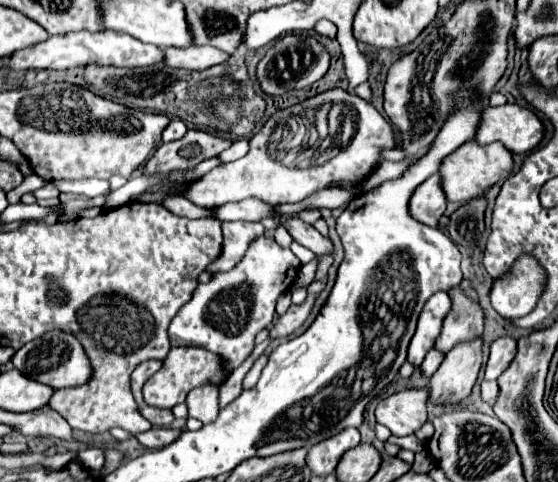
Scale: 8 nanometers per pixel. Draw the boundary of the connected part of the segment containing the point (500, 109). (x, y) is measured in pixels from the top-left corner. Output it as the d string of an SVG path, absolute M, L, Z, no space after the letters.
M504 104L488 106L482 110L474 140L478 144L502 142L512 154L526 154L538 146L542 136L542 122L530 108Z

